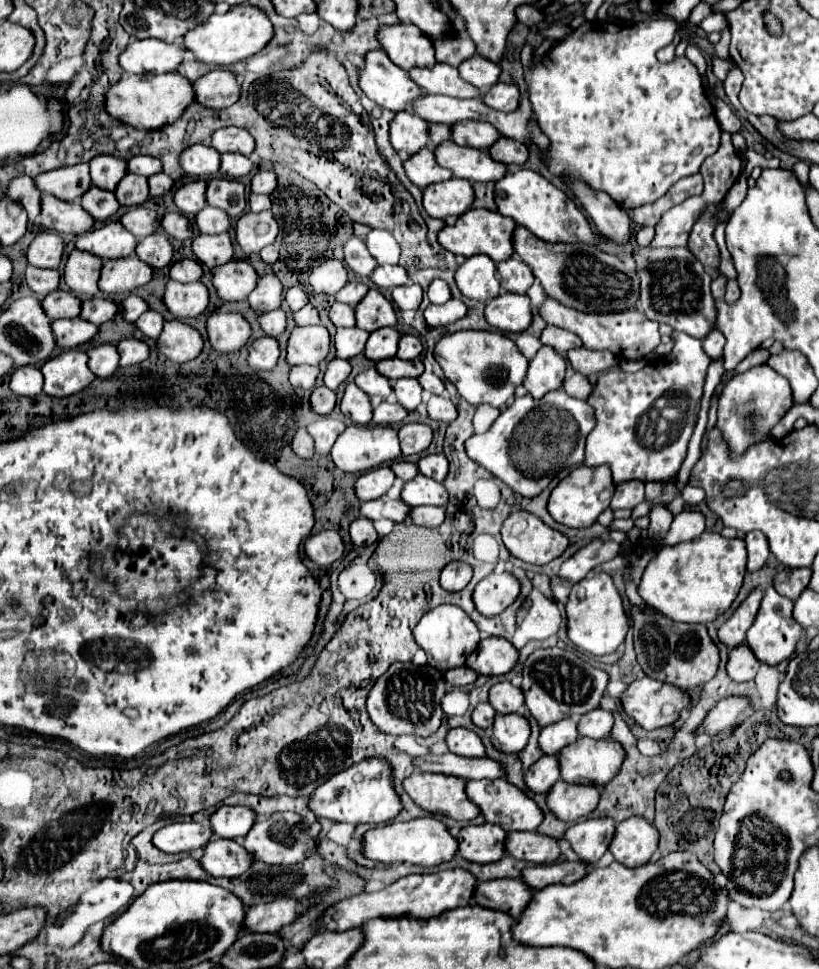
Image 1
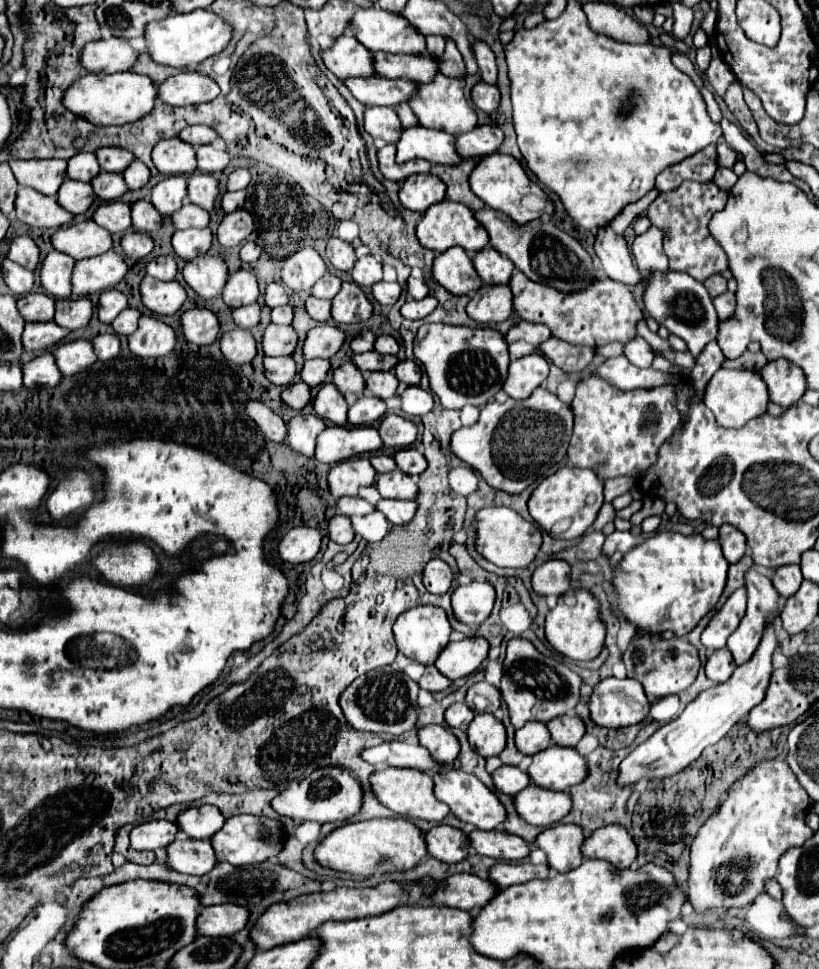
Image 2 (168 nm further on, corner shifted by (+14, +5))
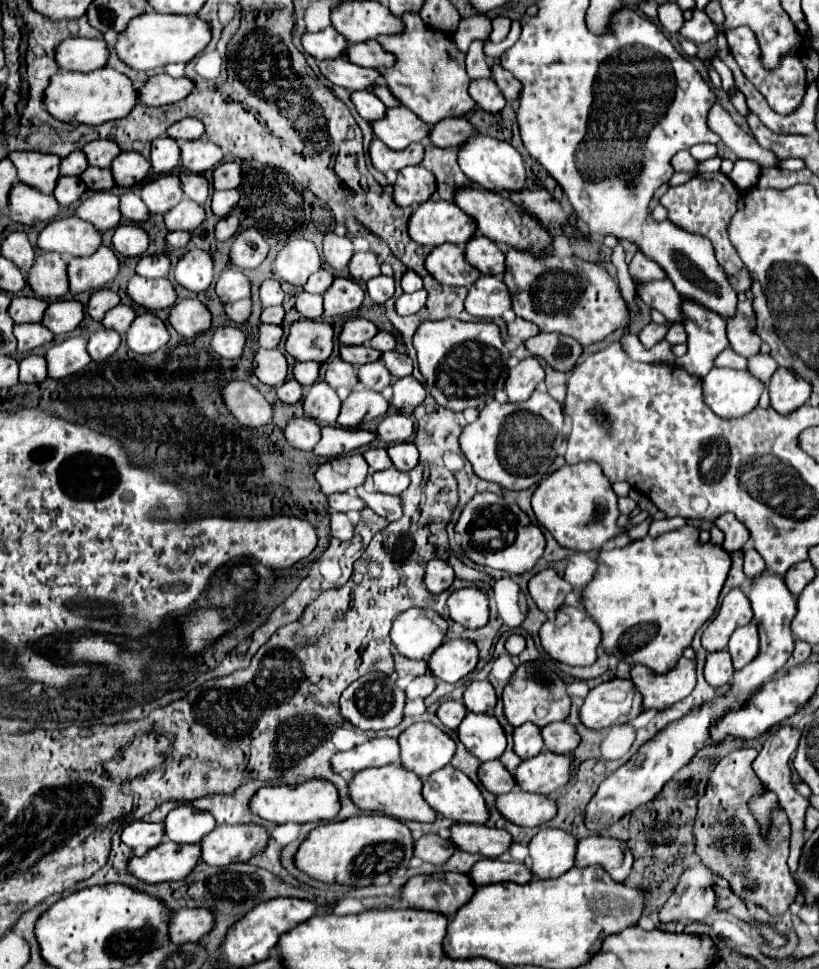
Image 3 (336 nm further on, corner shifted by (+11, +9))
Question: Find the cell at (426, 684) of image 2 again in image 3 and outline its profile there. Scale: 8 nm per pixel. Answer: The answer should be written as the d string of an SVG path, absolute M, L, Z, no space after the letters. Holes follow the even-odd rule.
M428 672L428 674L424 674L424 676L418 676L418 678L414 678L410 684L408 684L408 688L406 688L406 696L408 698L426 698L428 694L432 694L432 690L436 688L436 678Z

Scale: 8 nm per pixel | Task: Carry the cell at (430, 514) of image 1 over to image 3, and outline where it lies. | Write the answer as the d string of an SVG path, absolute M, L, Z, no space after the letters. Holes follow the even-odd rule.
M358 488L358 496L366 502L368 508L372 508L378 516L386 518L386 520L398 520L402 516L402 508L400 508L400 498L398 496L390 496L390 494L378 494L372 492L368 494L364 488Z

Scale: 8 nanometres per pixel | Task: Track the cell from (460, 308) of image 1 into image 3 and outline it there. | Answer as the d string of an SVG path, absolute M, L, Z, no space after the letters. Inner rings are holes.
M418 290L414 294L402 294L396 300L396 312L398 312L398 316L410 316L410 314L420 312L424 308L424 304L426 304L426 298L428 298L426 290Z

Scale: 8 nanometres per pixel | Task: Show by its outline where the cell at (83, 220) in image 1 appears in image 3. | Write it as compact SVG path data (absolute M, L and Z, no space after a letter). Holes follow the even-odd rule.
M16 184L10 190L10 204L6 214L20 224L36 224L50 222L58 216L60 204L54 196L46 196L36 188L28 188L28 184Z

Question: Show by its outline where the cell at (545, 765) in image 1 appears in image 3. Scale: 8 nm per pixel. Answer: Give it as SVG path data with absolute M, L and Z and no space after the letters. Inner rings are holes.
M492 760L492 762L484 762L478 770L478 778L482 782L482 786L500 796L500 794L506 794L510 792L514 786L516 786L516 780L514 776L504 768L504 764L500 760Z

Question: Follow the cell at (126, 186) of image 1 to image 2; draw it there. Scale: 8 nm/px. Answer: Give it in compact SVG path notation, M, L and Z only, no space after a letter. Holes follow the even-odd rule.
M99 172L93 180L91 180L93 192L101 198L101 200L115 200L121 198L127 188L125 188L125 180L121 174L109 174L109 172Z

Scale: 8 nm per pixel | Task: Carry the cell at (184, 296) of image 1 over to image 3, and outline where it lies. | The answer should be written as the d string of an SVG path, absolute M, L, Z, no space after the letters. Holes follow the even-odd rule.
M132 276L128 282L128 296L134 304L140 304L148 310L162 310L172 308L176 302L176 290L168 278L142 278Z

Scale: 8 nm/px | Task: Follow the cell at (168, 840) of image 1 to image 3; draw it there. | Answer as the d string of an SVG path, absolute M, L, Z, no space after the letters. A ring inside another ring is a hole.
M132 822L122 830L122 842L130 848L154 848L162 842L164 826L150 822Z

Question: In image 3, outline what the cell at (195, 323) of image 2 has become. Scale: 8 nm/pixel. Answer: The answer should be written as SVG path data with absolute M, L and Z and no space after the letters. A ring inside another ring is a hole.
M180 300L170 310L170 324L184 338L196 338L212 328L212 314L200 300Z

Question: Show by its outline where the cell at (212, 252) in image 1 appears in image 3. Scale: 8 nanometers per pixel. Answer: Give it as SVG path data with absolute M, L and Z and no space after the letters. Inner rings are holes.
M180 230L168 232L166 242L168 242L170 248L186 248L188 242L190 242L190 232L180 232Z

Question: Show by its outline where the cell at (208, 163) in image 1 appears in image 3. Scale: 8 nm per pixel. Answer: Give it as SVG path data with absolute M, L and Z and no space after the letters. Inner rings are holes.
M160 136L152 142L152 156L150 156L152 172L168 174L180 166L180 144L170 136Z

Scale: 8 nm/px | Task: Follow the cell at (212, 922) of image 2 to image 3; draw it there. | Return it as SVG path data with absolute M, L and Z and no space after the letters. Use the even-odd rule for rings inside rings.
M208 908L178 910L172 914L170 938L174 944L198 942L214 928L214 924L216 924L216 916L214 912L208 912Z

